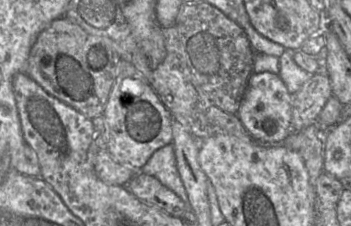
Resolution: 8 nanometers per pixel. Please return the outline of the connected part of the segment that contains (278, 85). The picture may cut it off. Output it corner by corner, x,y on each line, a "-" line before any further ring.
252,73
236,113
247,132
263,144
282,144
292,131
292,94
274,73

